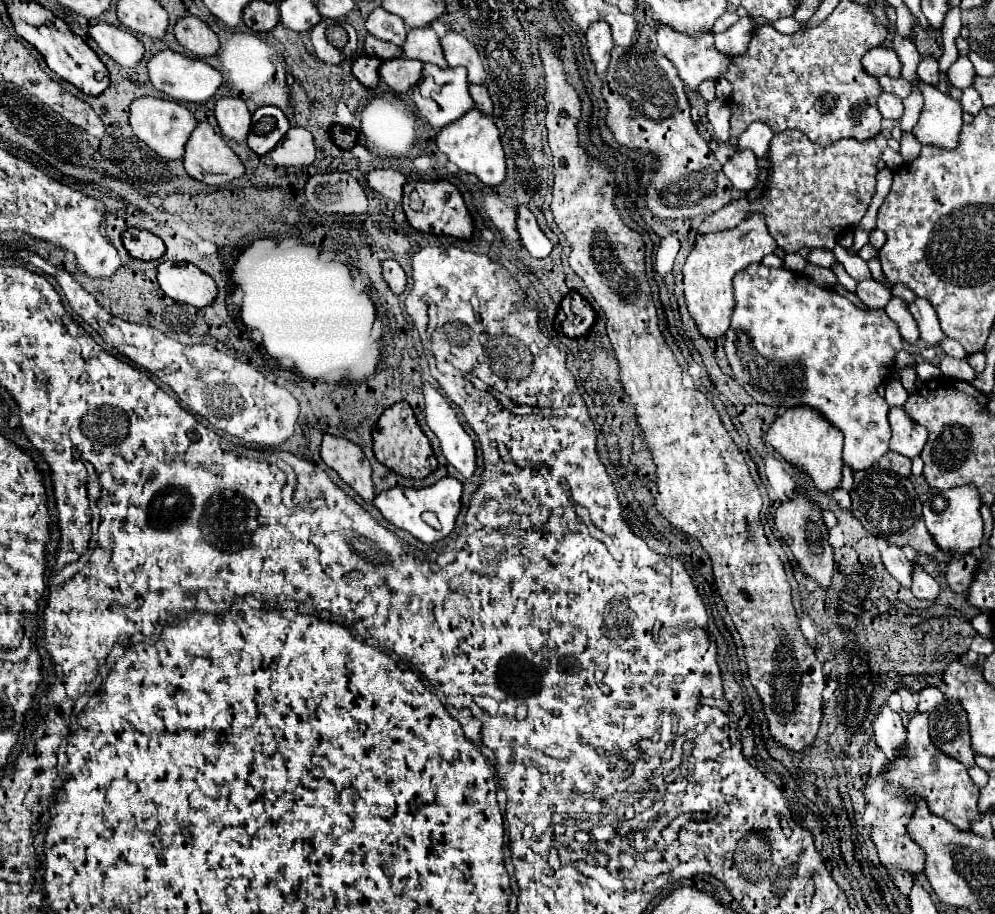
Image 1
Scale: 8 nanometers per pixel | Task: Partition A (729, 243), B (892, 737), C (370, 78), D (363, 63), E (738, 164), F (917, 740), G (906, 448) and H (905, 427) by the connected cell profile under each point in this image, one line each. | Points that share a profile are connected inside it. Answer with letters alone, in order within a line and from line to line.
A
B
C D
E
F
G H

